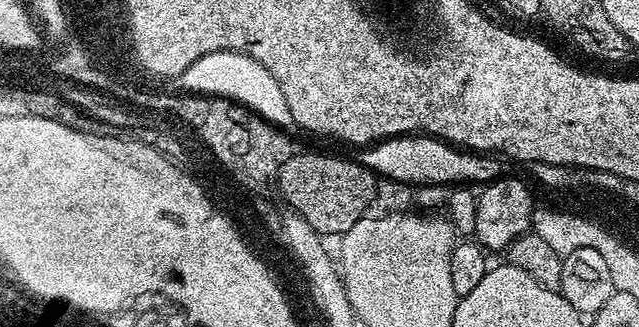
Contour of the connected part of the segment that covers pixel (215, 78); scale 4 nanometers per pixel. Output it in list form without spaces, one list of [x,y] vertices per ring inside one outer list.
[[[218,51],[217,53],[205,54],[193,61],[184,73],[177,76],[175,83],[191,95],[202,95],[222,100],[229,100],[236,104],[249,107],[252,114],[260,116],[280,130],[291,131],[296,128],[293,121],[293,113],[289,112],[285,95],[274,80],[273,75],[265,65],[253,60],[247,54],[236,51]]]

